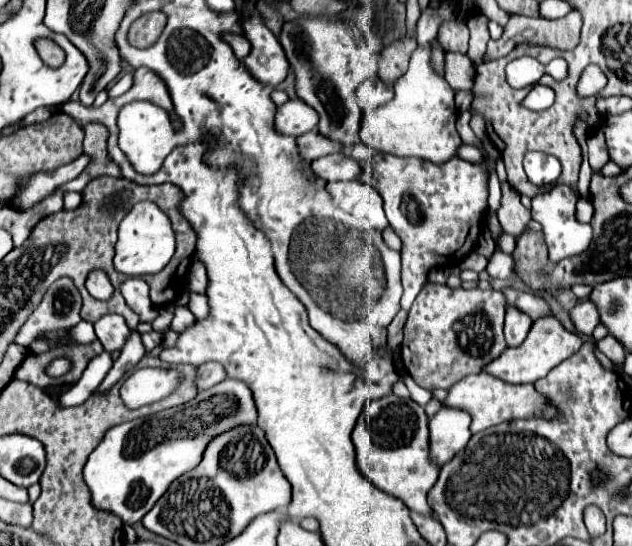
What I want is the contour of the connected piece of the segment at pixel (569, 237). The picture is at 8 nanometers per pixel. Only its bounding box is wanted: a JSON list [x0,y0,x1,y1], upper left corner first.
[531,184,593,262]

